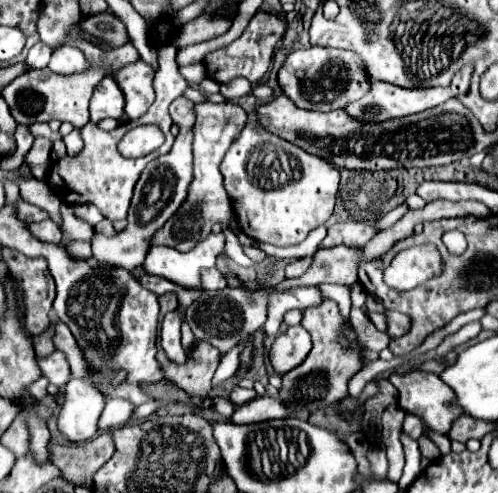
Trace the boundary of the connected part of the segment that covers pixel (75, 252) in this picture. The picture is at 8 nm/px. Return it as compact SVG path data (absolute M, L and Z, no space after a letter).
M70 241L66 243L66 249L68 253L72 253L72 257L92 257L92 249L90 249L90 243L88 241Z

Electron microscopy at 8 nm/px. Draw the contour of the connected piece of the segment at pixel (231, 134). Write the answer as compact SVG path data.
M202 101L194 103L194 113L196 113L196 123L194 123L194 141L192 141L192 151L194 151L194 179L188 189L188 197L184 199L184 205L174 213L172 219L166 221L162 229L156 231L156 237L152 237L152 245L168 245L178 251L188 251L192 249L198 241L210 235L214 223L230 223L232 217L232 205L228 199L228 193L222 185L222 173L220 173L220 161L232 141L240 135L240 129L246 125L246 111L232 101L224 103L212 103L212 101Z

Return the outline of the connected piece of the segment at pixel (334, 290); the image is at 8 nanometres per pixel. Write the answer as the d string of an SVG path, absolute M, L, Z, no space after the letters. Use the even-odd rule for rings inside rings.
M320 284L317 287L324 293L324 296L334 299L340 307L340 313L344 317L344 327L348 327L348 317L350 317L350 307L352 307L352 289L348 286L336 284Z

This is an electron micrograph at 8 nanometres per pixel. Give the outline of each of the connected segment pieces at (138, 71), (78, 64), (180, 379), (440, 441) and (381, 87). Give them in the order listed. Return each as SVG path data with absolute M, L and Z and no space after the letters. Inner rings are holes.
M140 57L134 63L126 63L124 69L110 69L108 75L112 75L116 79L116 83L120 85L120 91L124 93L126 115L130 119L142 117L154 101L152 65Z
M64 45L58 47L52 53L52 59L48 63L48 69L54 73L62 73L62 75L72 75L72 73L80 73L92 67L92 61L88 59L88 55L72 45Z
M194 347L188 355L188 363L172 363L164 351L158 351L158 361L164 367L166 379L174 381L187 393L205 397L211 389L212 377L220 365L222 353L216 347Z
M424 427L424 433L426 433L426 435L430 435L430 437L434 439L434 443L438 445L438 449L440 449L440 453L442 453L442 455L446 455L446 453L450 451L450 439L448 439L448 437L444 437L444 435L438 435L438 433L430 431L428 427Z
M468 64L460 69L454 77L450 87L446 89L402 89L398 85L390 85L384 81L370 81L370 91L360 99L354 101L352 105L348 105L344 111L350 117L356 117L358 121L372 121L372 123L380 123L380 121L388 121L388 119L400 119L412 113L422 113L424 109L432 109L440 103L444 103L452 97L452 95L464 94L469 89L471 76L474 71L473 64Z

